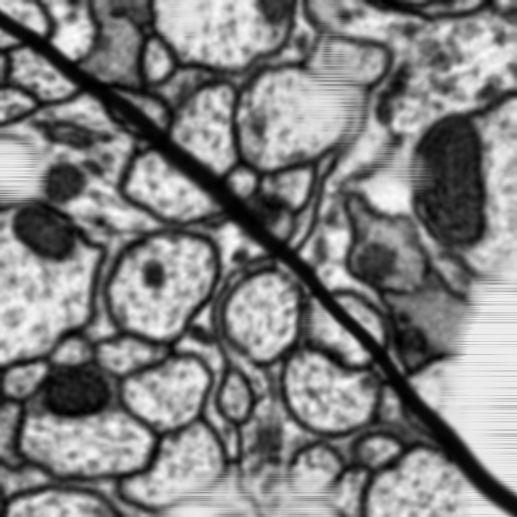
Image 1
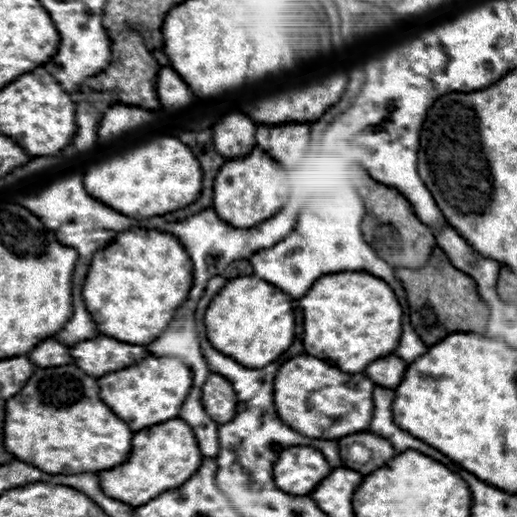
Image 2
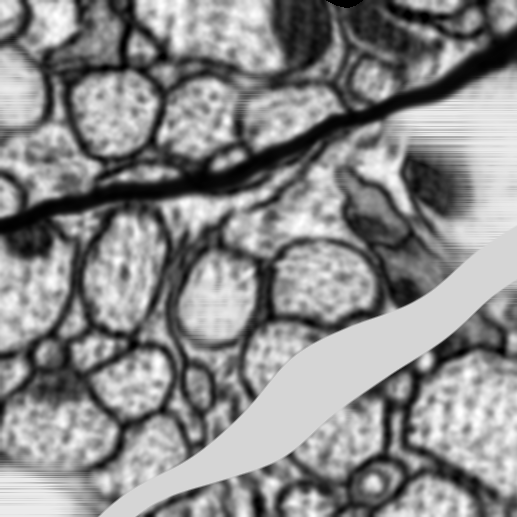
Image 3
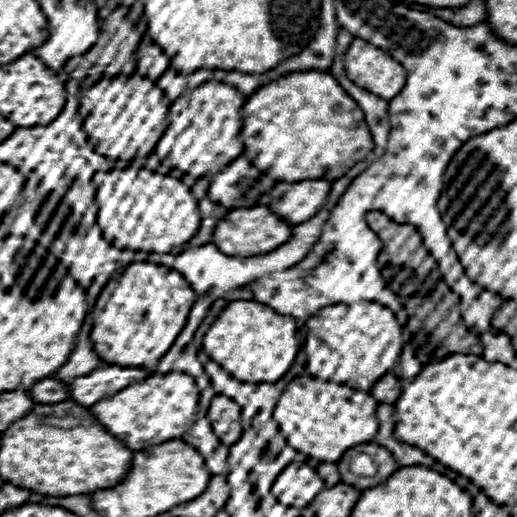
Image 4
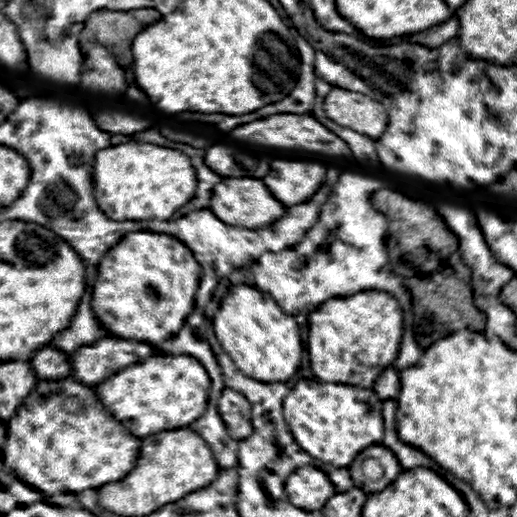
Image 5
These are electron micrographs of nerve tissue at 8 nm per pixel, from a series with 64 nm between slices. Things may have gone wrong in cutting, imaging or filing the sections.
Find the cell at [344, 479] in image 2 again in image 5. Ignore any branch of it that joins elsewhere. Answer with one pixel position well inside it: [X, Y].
[344, 511]

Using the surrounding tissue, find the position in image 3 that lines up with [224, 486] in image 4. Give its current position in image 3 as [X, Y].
[222, 487]

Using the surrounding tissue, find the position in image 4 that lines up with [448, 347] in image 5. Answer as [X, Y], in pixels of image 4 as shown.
[446, 369]

